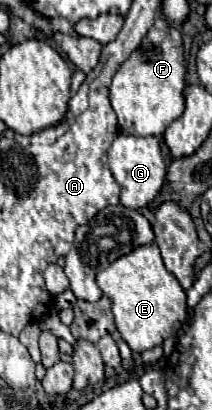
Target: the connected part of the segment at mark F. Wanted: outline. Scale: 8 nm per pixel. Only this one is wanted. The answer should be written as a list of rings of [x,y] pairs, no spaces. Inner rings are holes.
[[[163,17],[155,19],[153,27],[145,37],[145,47],[147,49],[135,49],[131,57],[119,67],[111,83],[109,99],[119,117],[121,133],[135,137],[161,137],[167,125],[171,125],[171,121],[175,121],[185,109],[185,49],[179,29],[169,25]]]

